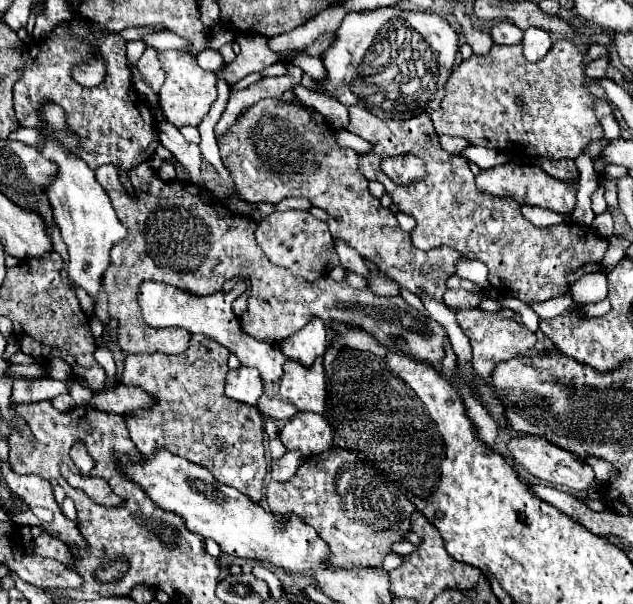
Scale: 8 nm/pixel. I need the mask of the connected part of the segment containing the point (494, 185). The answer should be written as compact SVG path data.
M513 163L495 165L491 169L485 169L475 179L477 179L477 187L485 193L491 193L495 197L511 197L517 203L537 205L537 207L551 209L551 211L563 213L563 215L571 215L573 209L575 209L575 203L577 203L579 183L569 183L569 181L555 179L535 165L513 165Z

